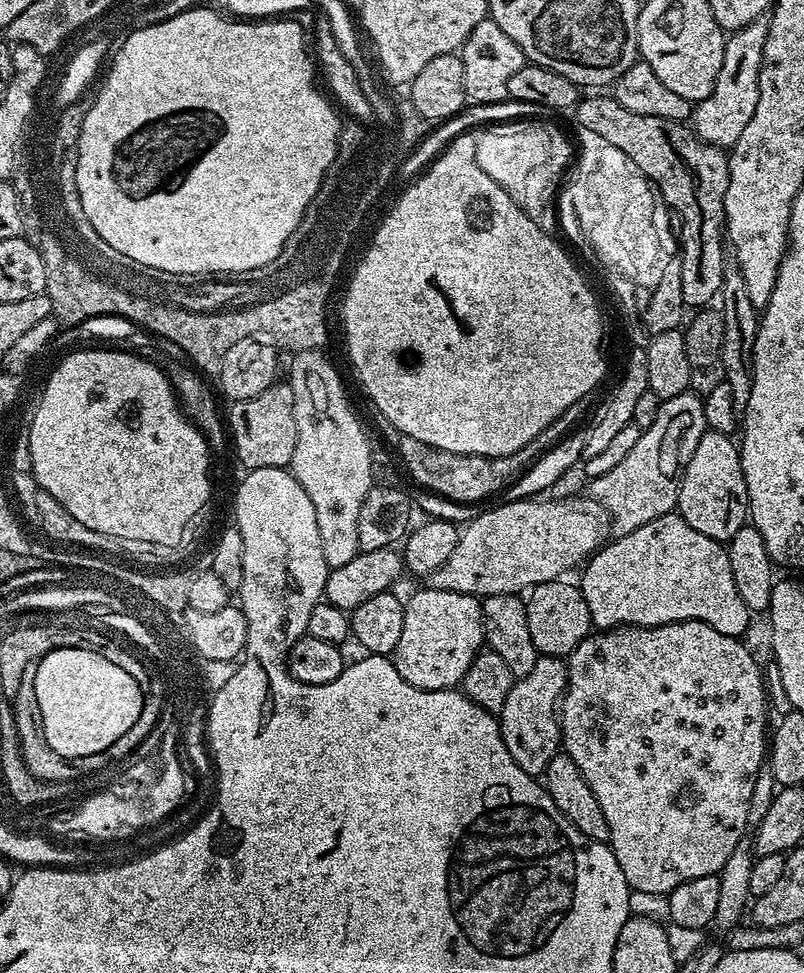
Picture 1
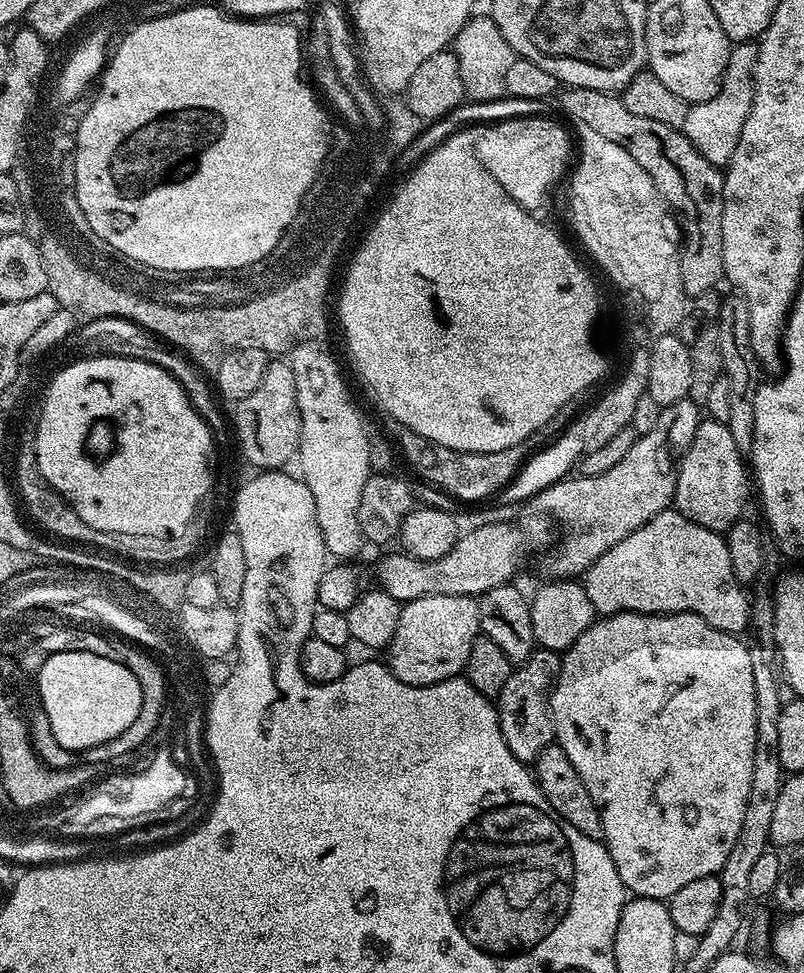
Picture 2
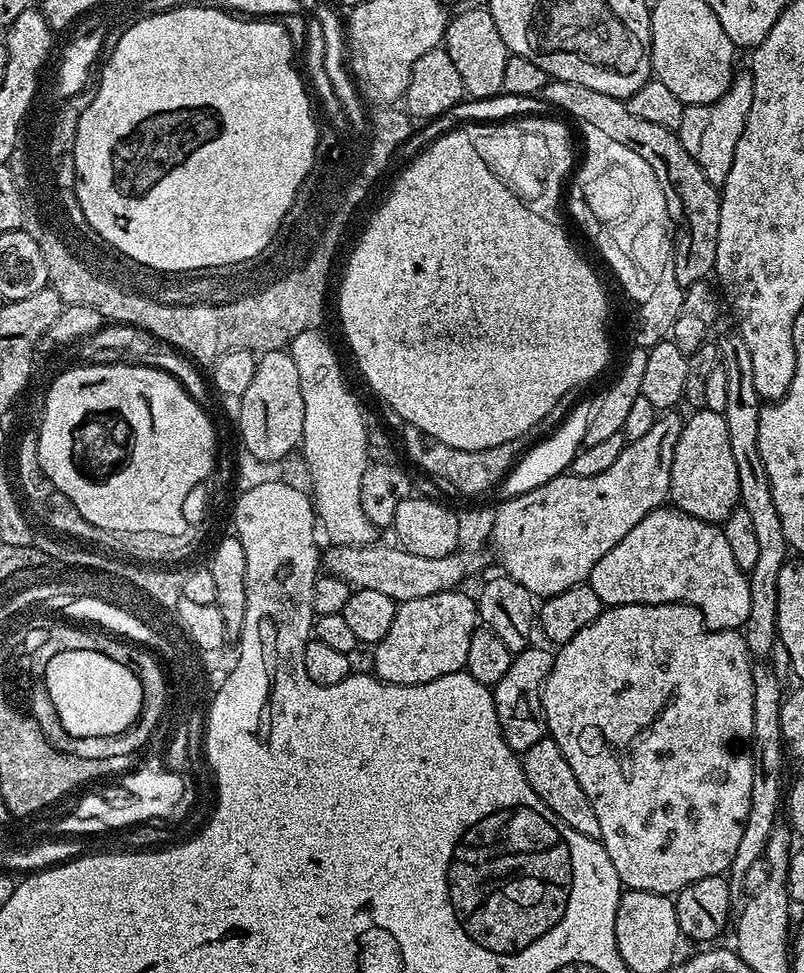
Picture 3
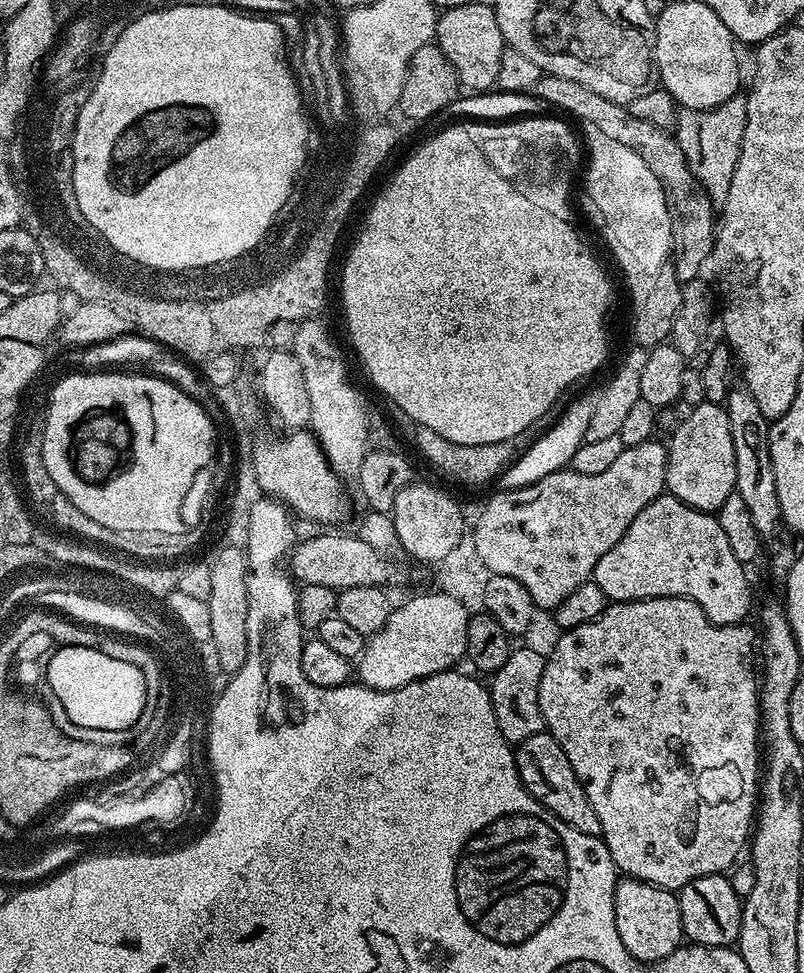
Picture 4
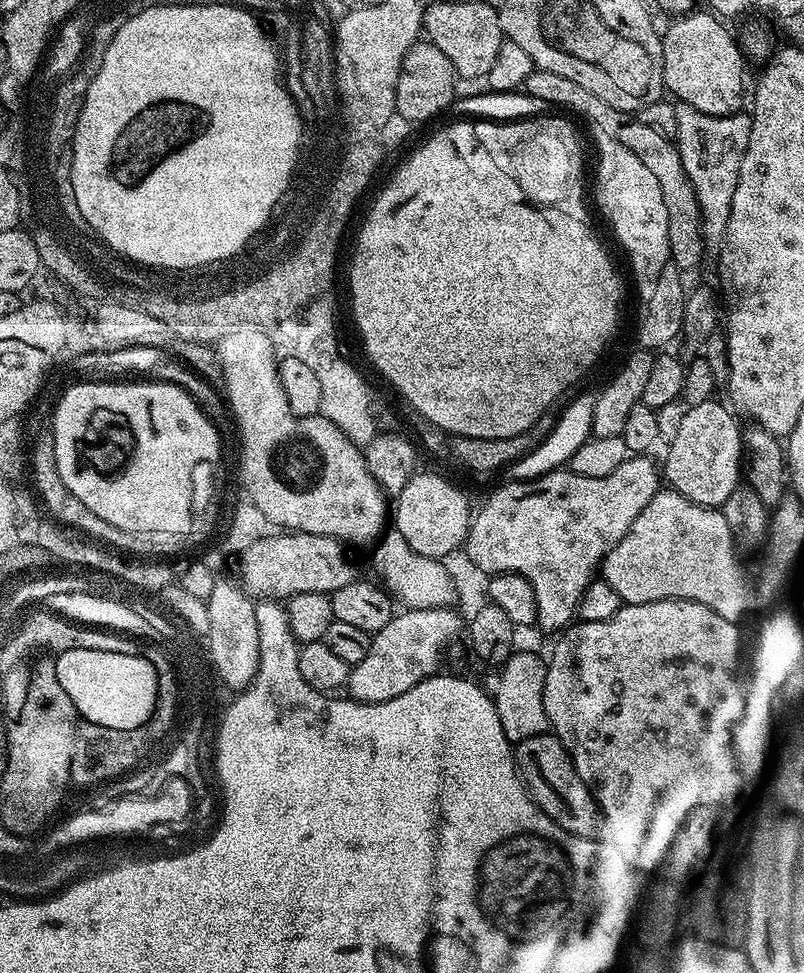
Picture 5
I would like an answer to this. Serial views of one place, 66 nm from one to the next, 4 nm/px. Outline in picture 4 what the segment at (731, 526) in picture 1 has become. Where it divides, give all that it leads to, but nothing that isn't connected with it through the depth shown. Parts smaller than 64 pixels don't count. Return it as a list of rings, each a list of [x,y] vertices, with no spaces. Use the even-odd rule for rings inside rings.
[[[702,403],[691,409],[692,412],[672,432],[672,441],[667,441],[668,469],[664,479],[667,491],[676,496],[686,506],[699,512],[719,513],[726,498],[736,491],[736,475],[734,474],[734,438],[730,434],[730,418],[727,407],[719,404]]]

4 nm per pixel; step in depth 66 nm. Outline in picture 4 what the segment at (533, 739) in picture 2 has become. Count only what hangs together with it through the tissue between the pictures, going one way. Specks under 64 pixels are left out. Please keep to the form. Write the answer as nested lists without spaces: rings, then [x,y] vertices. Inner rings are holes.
[[[516,646],[506,658],[506,663],[497,672],[491,673],[490,691],[494,718],[498,718],[498,730],[502,730],[502,738],[506,738],[513,746],[530,738],[530,734],[545,731],[542,710],[538,702],[538,686],[542,682],[545,659],[543,651],[540,653],[536,648]]]

